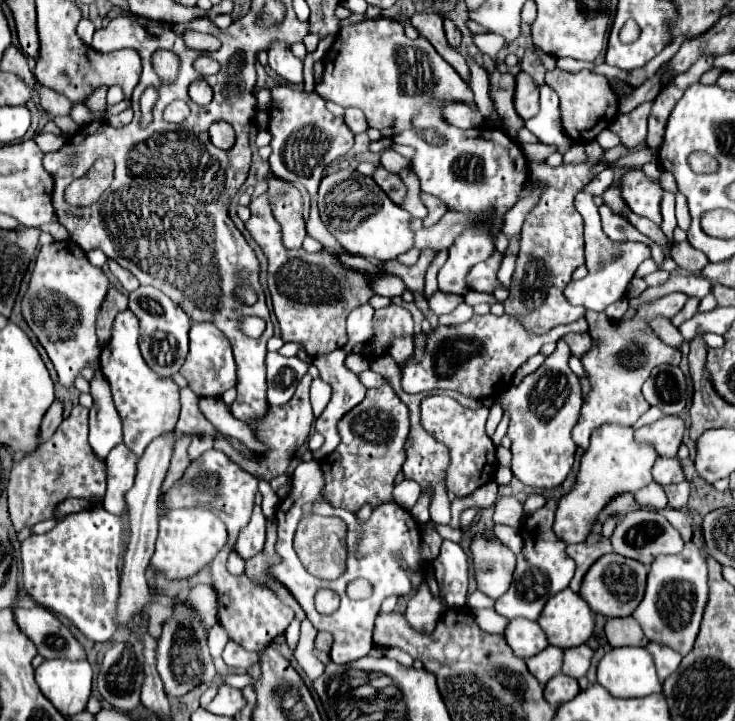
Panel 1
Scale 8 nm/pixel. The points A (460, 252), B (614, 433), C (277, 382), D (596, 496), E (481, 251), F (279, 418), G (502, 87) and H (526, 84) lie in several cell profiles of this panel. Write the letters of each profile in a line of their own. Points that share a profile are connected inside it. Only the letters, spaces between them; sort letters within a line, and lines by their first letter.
A E
B D
C
F
G
H

